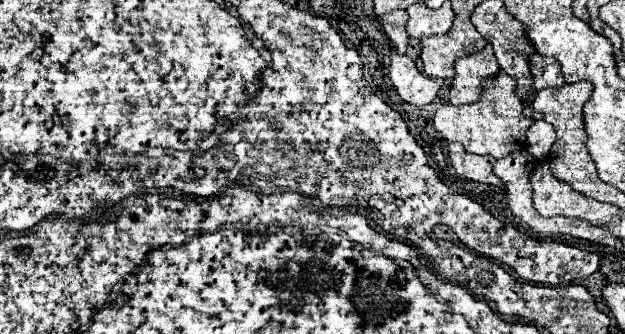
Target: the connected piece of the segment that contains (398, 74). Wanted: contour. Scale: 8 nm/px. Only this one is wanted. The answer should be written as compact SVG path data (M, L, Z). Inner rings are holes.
M390 47L390 79L398 91L398 95L412 105L426 105L432 103L440 85L434 79L426 79L426 75L422 75L414 61L408 55L400 55L396 53L396 49Z

